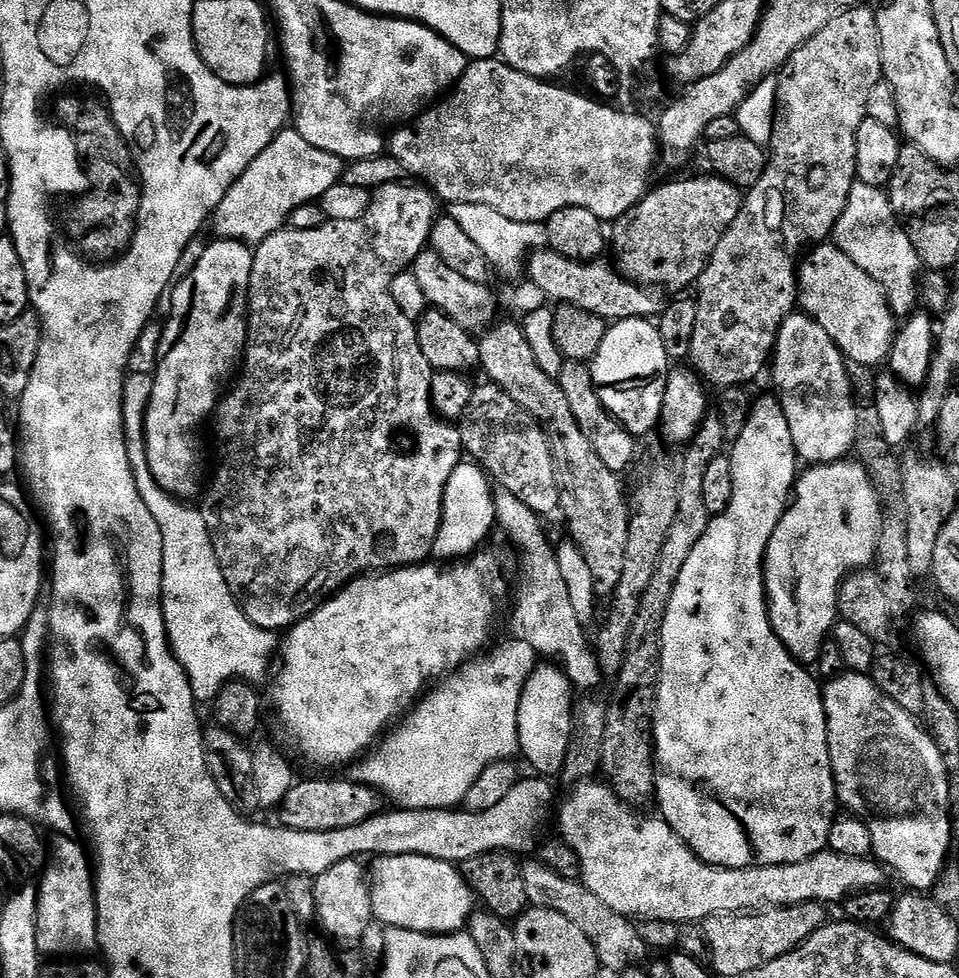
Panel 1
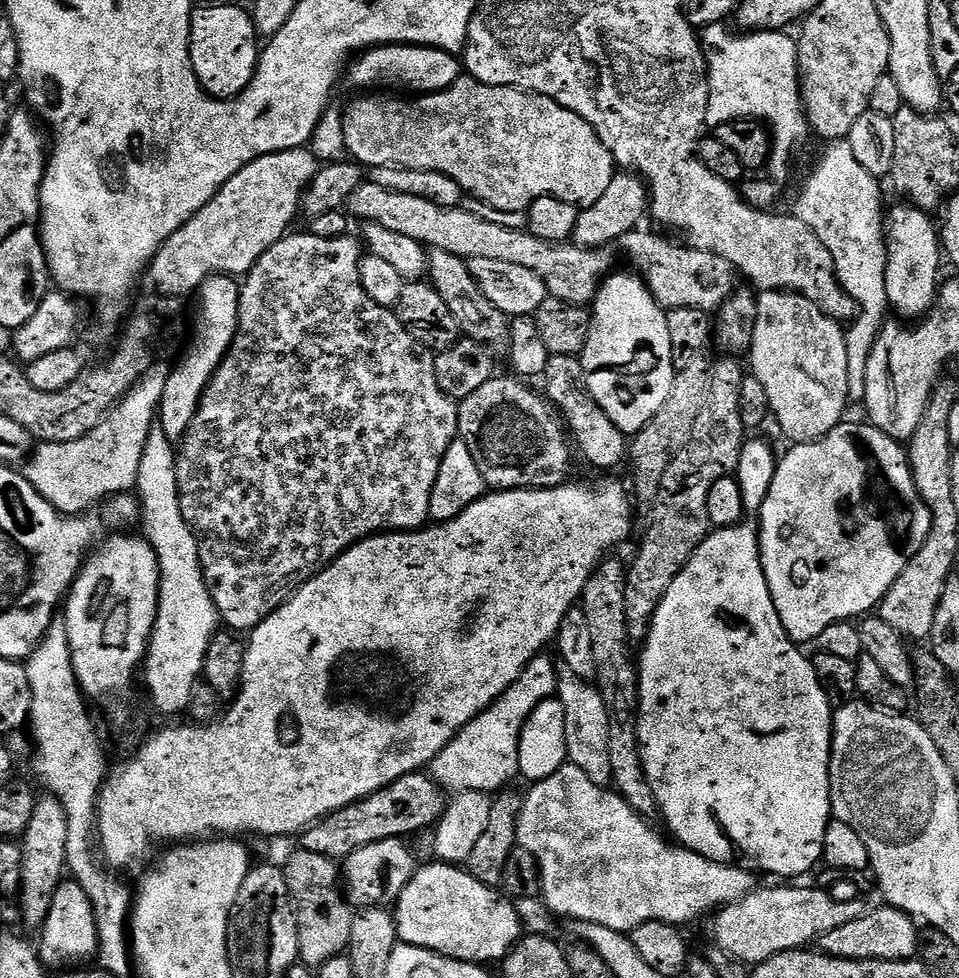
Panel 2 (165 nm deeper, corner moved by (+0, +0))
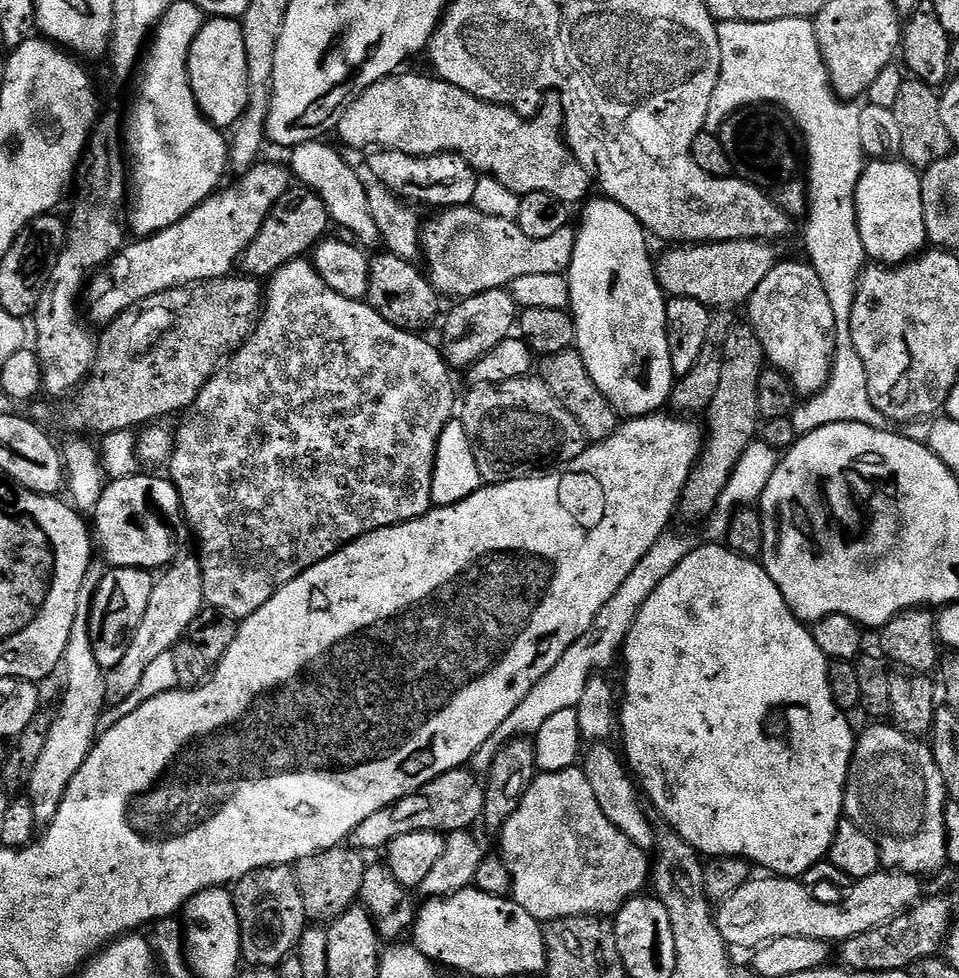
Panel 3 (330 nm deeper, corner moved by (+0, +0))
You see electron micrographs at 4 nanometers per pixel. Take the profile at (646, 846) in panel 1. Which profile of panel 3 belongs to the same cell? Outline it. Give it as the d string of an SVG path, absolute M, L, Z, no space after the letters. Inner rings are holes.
M580 766L537 775L498 839L499 851L512 878L511 899L541 922L557 920L560 916L611 917L627 900L641 895L650 880L649 857L644 857L647 855L602 814L602 806L598 806L598 798L594 798L594 790Z

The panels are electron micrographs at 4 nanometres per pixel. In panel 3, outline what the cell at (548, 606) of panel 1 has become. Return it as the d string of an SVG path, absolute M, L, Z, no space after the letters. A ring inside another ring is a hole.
M596 742L589 747L592 748L589 752L587 749L583 753L584 773L594 790L594 798L598 798L598 806L602 806L602 814L631 844L635 844L641 850L651 849L656 843L656 828L648 821L648 816L644 813L646 804L638 791L637 781L627 763L622 759L621 753L617 749L615 752L610 745L611 743L608 742Z

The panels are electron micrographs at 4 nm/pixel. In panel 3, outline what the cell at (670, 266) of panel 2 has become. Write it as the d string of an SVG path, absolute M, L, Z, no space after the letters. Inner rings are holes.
M718 240L715 242L696 242L691 246L672 246L655 261L656 281L669 297L685 296L702 302L709 310L732 310L735 304L747 305L748 299L762 286L762 278L774 270L778 263L777 245L767 240Z

